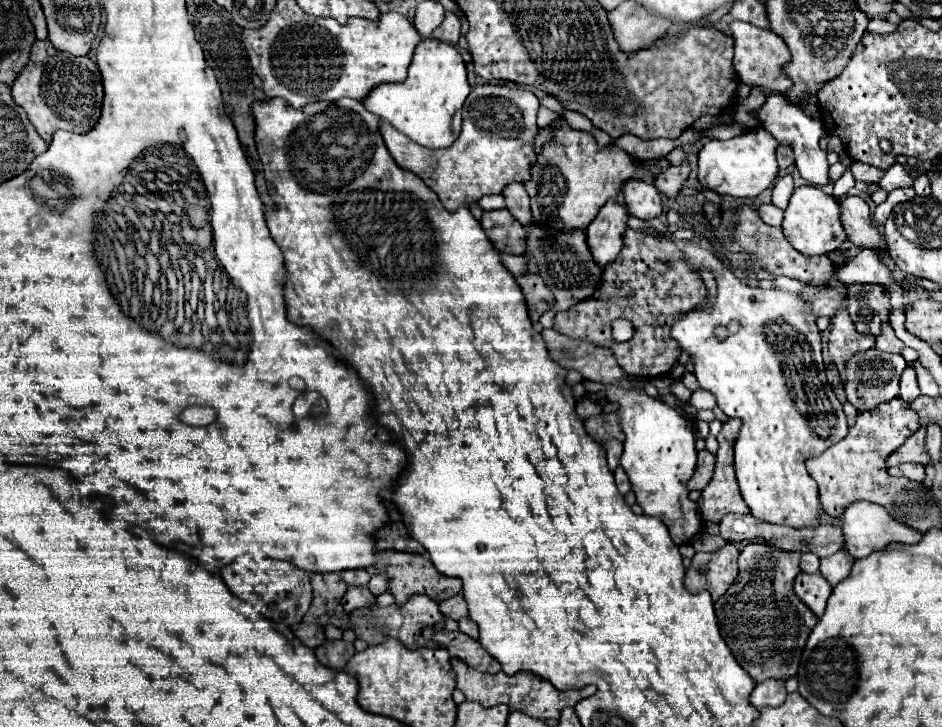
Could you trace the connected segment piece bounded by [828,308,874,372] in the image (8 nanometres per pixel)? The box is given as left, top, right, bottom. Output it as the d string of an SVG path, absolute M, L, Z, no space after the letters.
M840 308L836 316L830 318L830 326L832 330L828 340L828 352L840 372L844 372L846 360L850 360L856 352L864 352L866 348L874 346L874 336L860 334L854 328L854 322L850 320L850 314L846 308Z

